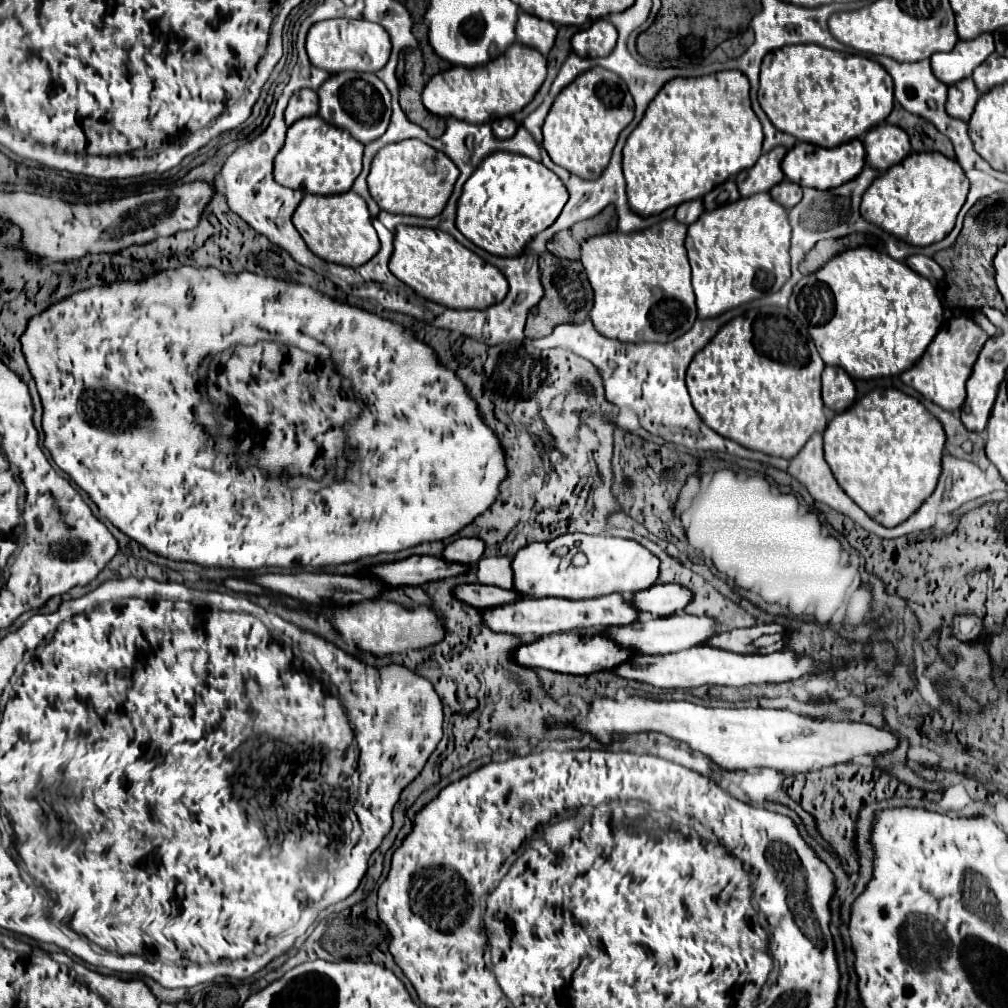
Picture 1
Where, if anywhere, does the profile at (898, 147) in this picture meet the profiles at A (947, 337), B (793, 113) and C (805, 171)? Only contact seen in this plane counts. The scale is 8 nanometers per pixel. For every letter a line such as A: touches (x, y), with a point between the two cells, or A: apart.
A: apart
B: touches (871, 127)
C: touches (864, 149)

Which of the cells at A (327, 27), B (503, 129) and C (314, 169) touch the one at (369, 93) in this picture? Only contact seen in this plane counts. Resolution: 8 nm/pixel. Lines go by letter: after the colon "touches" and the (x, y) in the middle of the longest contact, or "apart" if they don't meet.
A: touches (353, 70)
B: apart
C: touches (342, 127)

